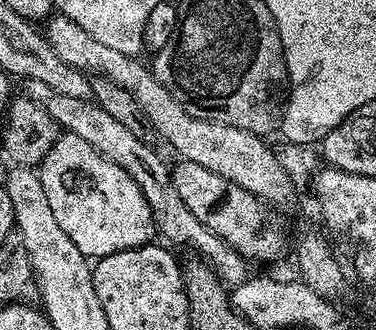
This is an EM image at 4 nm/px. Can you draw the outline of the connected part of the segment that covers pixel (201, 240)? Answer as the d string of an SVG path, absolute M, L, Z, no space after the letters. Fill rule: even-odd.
M38 79L26 80L23 86L25 86L24 96L43 111L47 111L47 115L51 115L51 119L55 119L55 123L64 132L79 135L83 143L91 143L95 151L102 153L111 163L123 167L123 171L127 171L127 175L135 179L139 191L143 191L143 199L147 199L153 212L156 232L162 233L166 237L164 238L166 242L174 241L177 245L190 245L197 252L194 254L204 258L226 286L236 287L248 280L251 276L250 262L239 251L232 249L226 241L219 239L219 235L203 227L203 223L199 223L199 219L195 219L195 215L191 215L191 211L183 207L183 199L179 199L179 191L175 191L173 186L170 166L168 164L165 166L164 159L144 141L146 139L144 136L127 131L123 123L111 119L111 115L107 115L107 111L103 111L103 107L99 107L92 99L75 99L74 96L63 95L62 92L55 91Z

